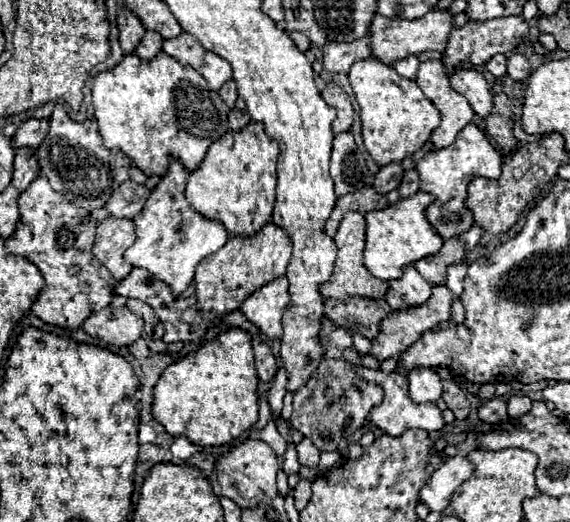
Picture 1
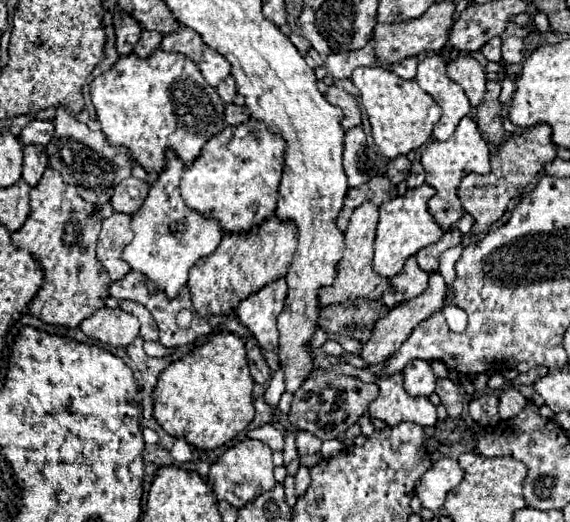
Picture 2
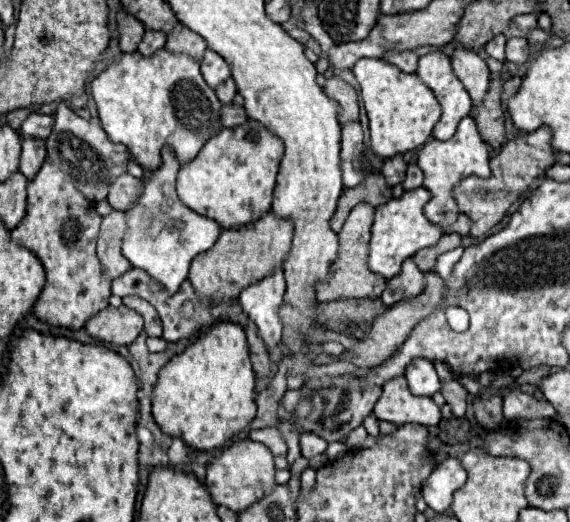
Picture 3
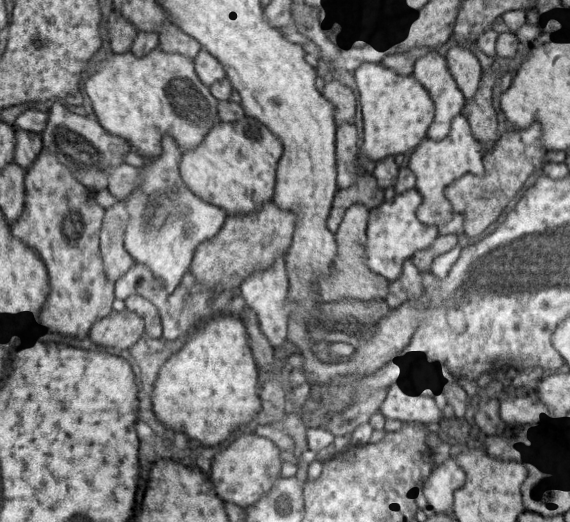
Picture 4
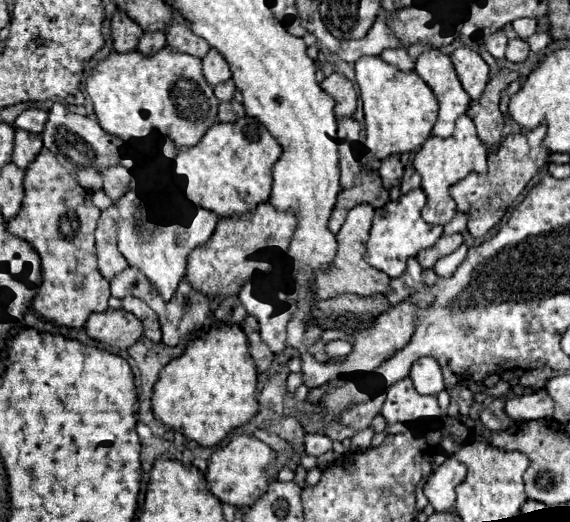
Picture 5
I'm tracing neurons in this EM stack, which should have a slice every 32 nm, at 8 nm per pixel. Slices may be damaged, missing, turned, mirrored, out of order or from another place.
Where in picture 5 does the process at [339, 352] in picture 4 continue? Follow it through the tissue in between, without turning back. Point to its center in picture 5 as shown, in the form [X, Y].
[336, 350]

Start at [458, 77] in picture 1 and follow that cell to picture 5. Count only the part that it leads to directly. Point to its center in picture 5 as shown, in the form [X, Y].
[473, 71]

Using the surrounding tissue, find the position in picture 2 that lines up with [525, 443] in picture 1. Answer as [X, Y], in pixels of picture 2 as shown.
[515, 451]

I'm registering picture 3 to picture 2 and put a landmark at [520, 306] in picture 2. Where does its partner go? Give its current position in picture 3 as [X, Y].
[522, 306]

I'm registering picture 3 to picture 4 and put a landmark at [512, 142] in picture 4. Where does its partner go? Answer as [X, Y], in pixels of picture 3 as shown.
[518, 144]

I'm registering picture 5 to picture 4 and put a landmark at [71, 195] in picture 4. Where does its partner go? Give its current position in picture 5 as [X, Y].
[69, 196]

